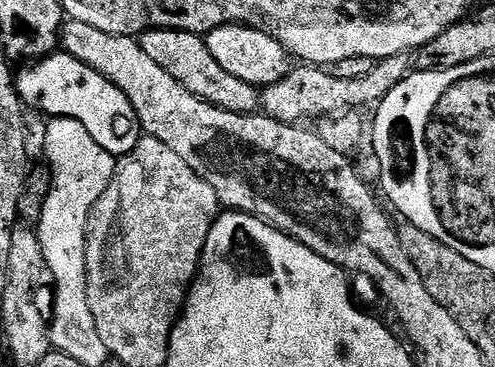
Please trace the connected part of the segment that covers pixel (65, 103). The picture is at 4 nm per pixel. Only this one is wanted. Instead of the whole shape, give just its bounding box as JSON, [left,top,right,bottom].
[16,51,144,159]

